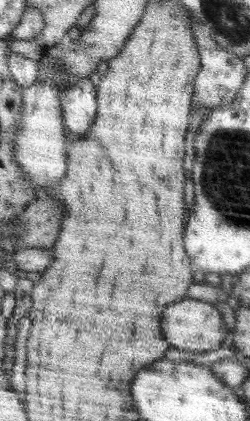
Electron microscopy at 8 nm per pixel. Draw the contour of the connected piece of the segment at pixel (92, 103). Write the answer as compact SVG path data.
M90 77L71 82L70 87L62 97L65 109L65 121L67 127L78 137L85 137L92 124L98 118L99 87L92 82Z

